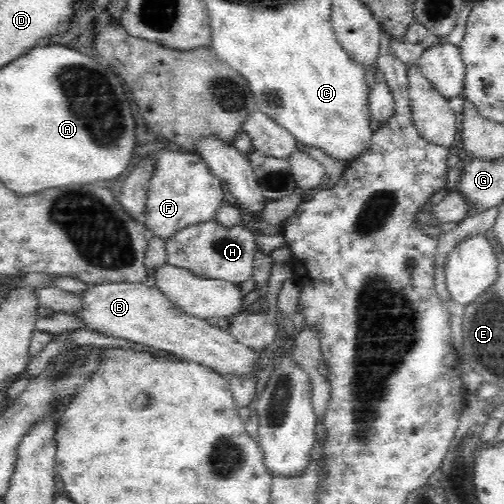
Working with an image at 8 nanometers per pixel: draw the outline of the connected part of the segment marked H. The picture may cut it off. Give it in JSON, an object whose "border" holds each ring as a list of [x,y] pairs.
{"border":[[[212,218],[198,224],[186,225],[164,241],[167,264],[185,268],[194,276],[233,283],[244,282],[253,276],[256,236],[242,224],[226,227]]]}

